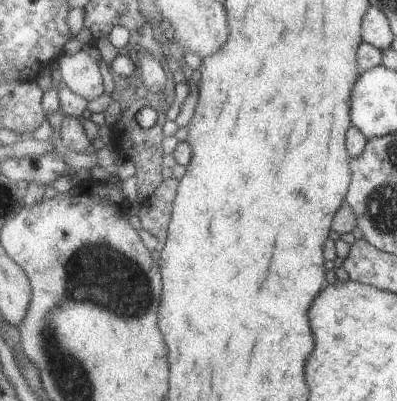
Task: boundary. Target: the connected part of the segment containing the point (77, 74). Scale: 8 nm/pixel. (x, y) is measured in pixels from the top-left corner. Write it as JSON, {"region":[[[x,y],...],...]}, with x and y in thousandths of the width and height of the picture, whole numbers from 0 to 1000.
{"region":[[[202,125],[189,137],[156,137],[144,155],[151,160],[156,202],[196,237],[224,247],[227,254],[264,232],[252,160],[219,127]]]}

